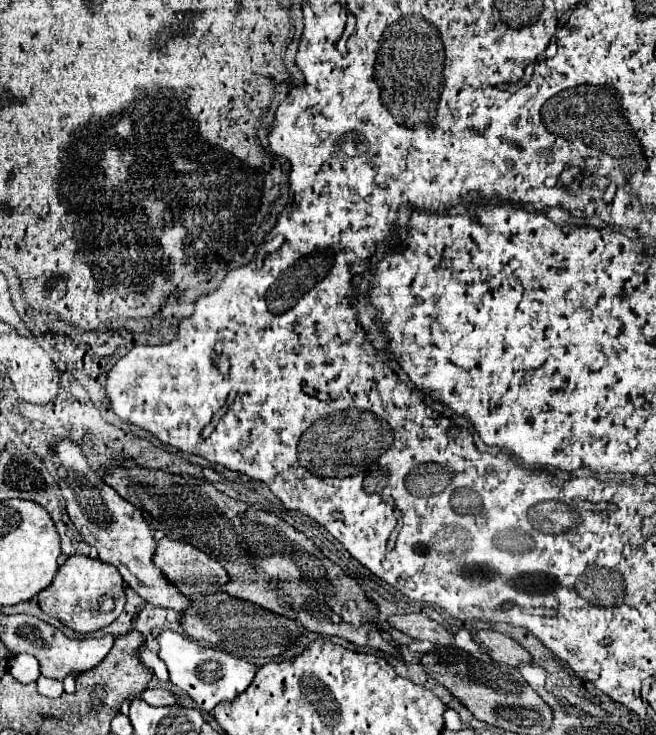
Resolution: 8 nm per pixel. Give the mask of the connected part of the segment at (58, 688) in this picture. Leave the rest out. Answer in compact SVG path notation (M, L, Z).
M40 676L36 684L38 684L38 692L44 694L44 696L50 696L50 698L58 698L58 696L64 692L62 680L58 680L58 678L46 678L46 676Z

